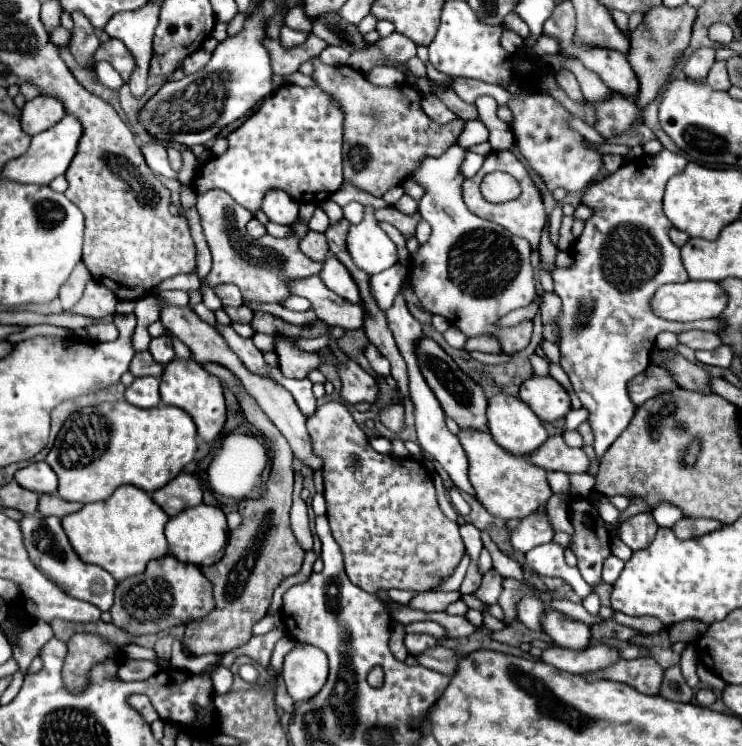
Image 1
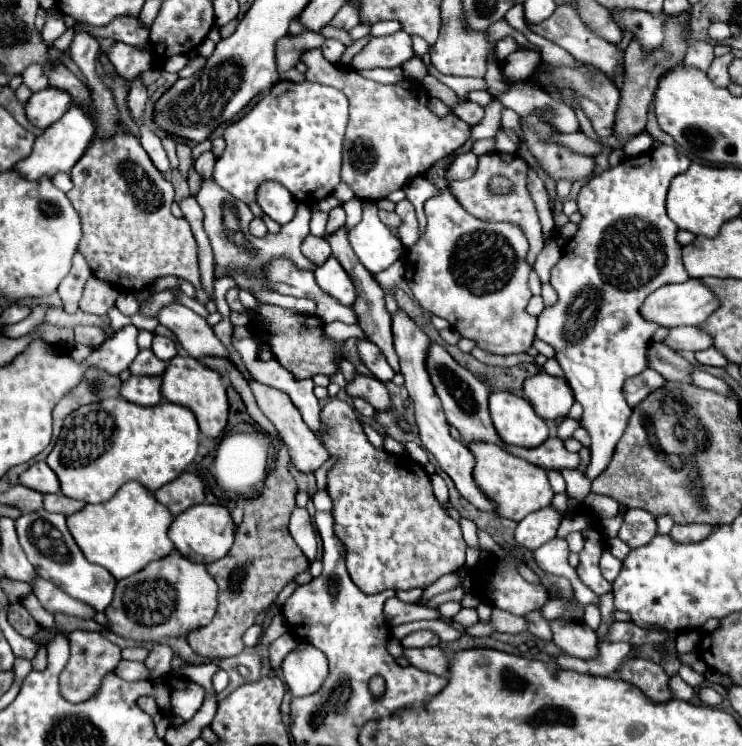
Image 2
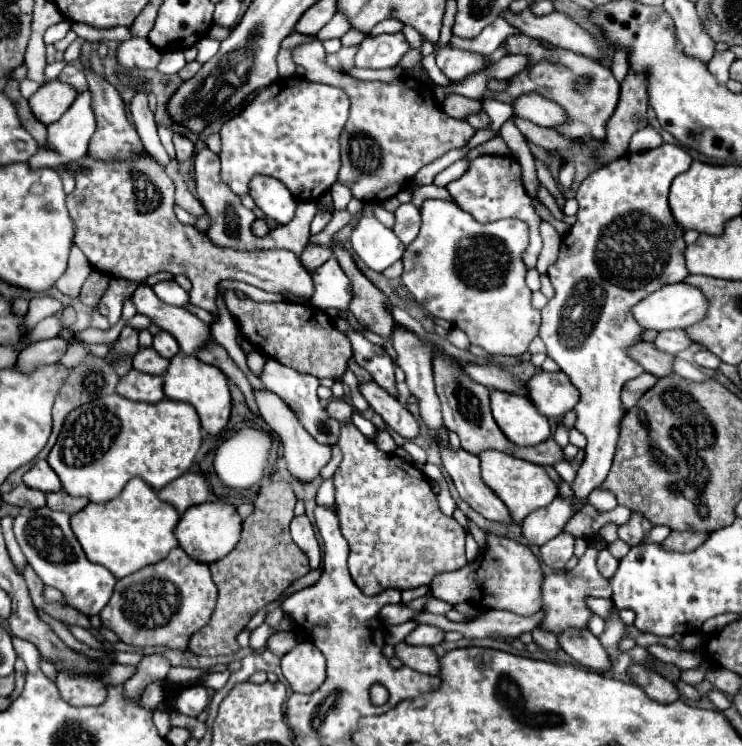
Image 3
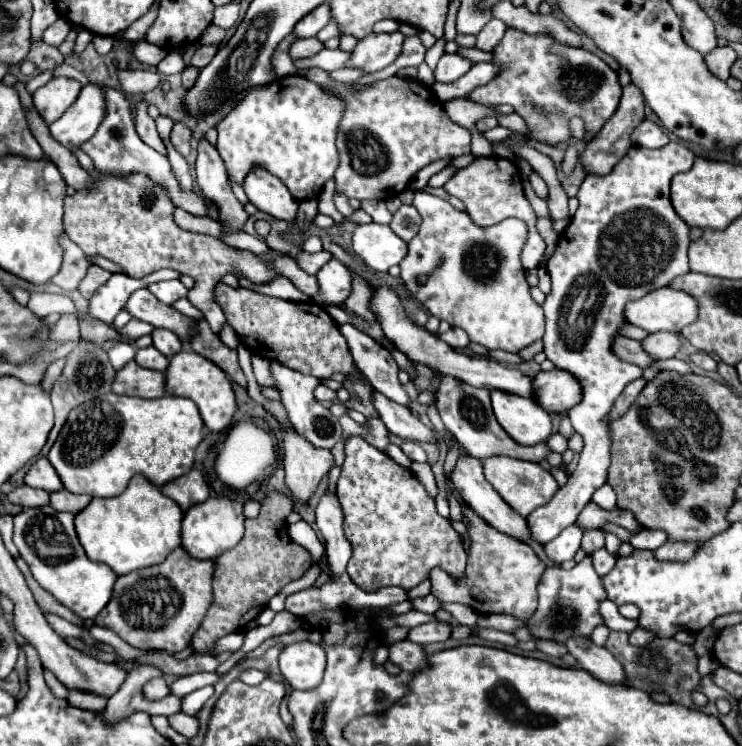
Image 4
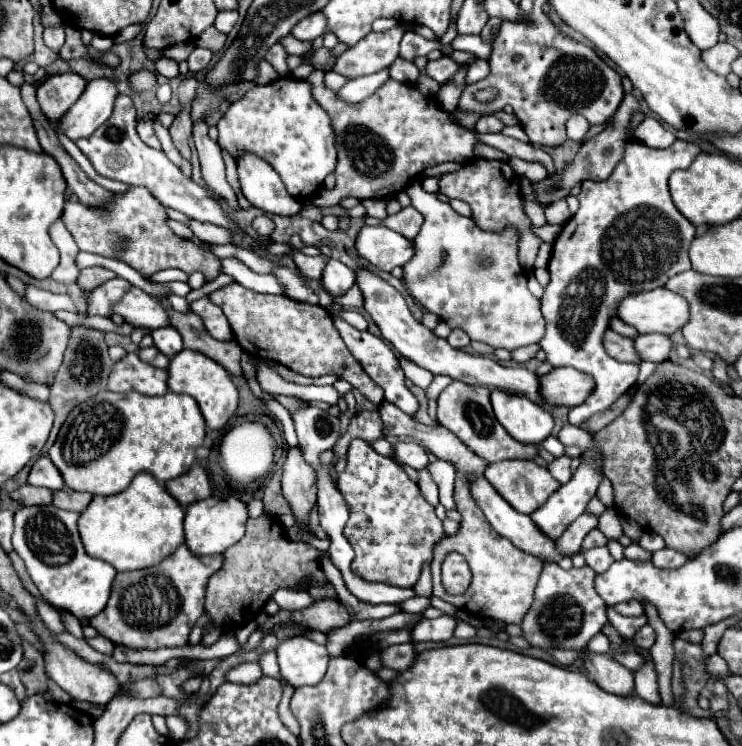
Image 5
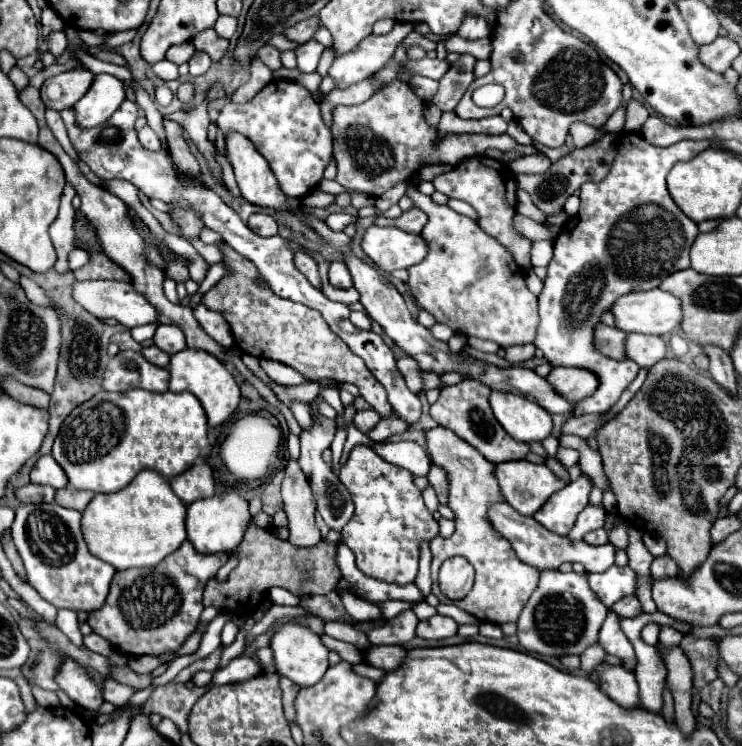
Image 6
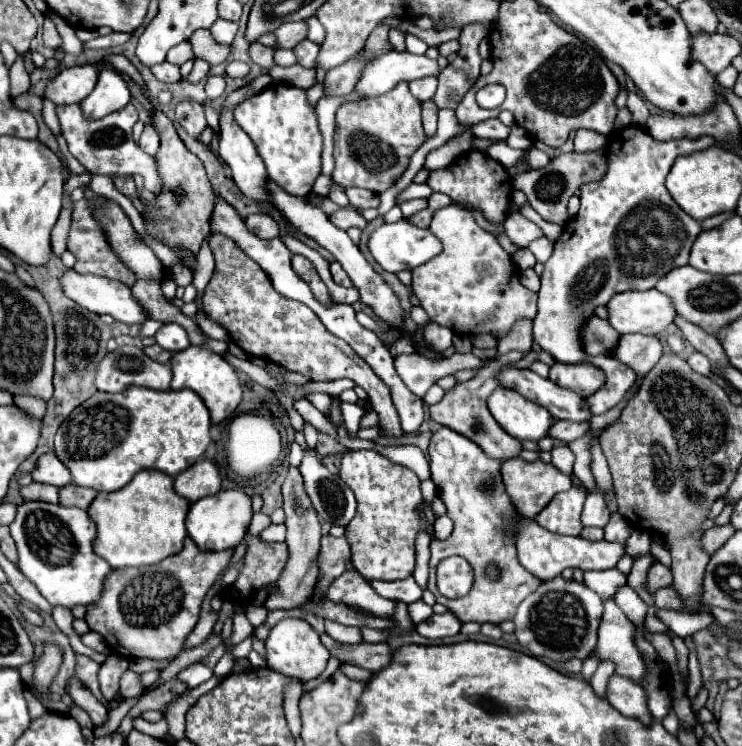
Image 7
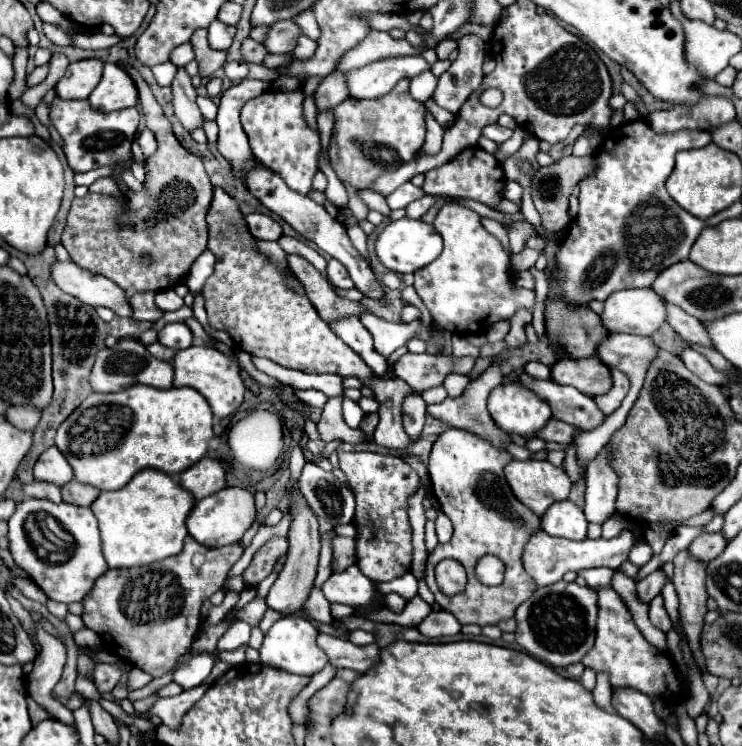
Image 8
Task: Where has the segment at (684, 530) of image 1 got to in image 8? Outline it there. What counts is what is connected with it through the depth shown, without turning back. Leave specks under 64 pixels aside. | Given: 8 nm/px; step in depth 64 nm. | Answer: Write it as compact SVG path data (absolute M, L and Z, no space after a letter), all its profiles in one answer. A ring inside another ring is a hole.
M654 570L652 574L648 574L644 580L640 580L636 584L636 592L638 592L638 598L642 602L650 602L654 596L660 594L660 590L664 588L664 584L668 582L668 576L664 570Z

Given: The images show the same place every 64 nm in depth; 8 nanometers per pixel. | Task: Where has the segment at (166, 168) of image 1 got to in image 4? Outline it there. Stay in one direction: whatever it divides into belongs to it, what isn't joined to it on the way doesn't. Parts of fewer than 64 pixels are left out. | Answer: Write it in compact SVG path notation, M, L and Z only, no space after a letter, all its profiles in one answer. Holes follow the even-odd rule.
M140 100L136 104L136 132L138 132L138 136L142 138L144 144L148 144L150 148L154 148L162 156L166 156L166 146L164 146L164 142L160 140L160 136L156 132L154 118L148 116L148 104L144 100Z

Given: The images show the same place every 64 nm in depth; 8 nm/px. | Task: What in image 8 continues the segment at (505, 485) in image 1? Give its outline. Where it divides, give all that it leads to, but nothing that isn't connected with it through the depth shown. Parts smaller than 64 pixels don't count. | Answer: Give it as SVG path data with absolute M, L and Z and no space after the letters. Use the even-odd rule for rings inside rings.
M512 460L504 468L504 476L516 500L538 516L542 516L550 504L566 500L572 488L572 480L564 468L556 468L550 462Z

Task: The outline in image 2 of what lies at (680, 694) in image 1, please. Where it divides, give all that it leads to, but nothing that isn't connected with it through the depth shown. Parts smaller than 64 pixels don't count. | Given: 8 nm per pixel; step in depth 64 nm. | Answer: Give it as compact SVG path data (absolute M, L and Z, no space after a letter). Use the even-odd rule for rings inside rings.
M674 674L672 678L670 678L670 692L672 692L672 698L680 698L680 700L690 700L692 696L694 696L694 688L692 686L688 686L678 674Z

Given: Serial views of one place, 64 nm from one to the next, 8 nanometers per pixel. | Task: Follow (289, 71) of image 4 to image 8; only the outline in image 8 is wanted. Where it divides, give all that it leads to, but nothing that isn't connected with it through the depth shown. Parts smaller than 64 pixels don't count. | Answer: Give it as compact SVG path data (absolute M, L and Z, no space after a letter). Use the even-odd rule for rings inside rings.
M246 38L244 44L242 44L242 56L244 56L244 62L254 62L254 64L262 64L264 58L268 56L268 50L264 48L264 44L252 40L252 38Z

